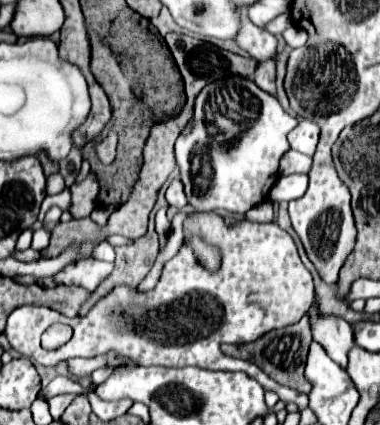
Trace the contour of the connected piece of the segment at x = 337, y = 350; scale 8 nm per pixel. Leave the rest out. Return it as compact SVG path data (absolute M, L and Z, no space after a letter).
M314 307L308 311L310 313L310 321L312 321L312 335L314 341L318 341L326 353L342 367L348 367L348 353L350 349L356 345L354 343L354 331L352 327L338 317L322 317L322 319L314 319Z

